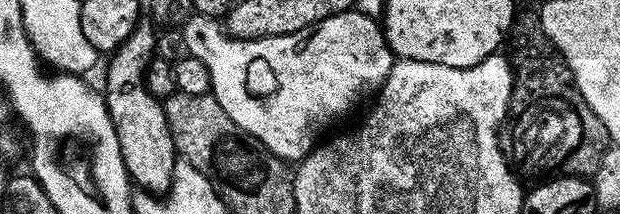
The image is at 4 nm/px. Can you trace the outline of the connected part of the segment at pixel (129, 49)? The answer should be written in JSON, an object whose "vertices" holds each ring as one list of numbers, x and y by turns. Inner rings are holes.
{"vertices":[[138,21,131,36,127,36,120,48,108,55,109,67,105,70,103,97,111,116,111,124,119,136,119,152,130,179,136,185,138,182,142,191,161,196,173,183,179,155,173,143,171,128,167,124,165,107,145,87,145,70,154,58,156,50,153,49,157,46,156,32,158,33,152,21]]}

